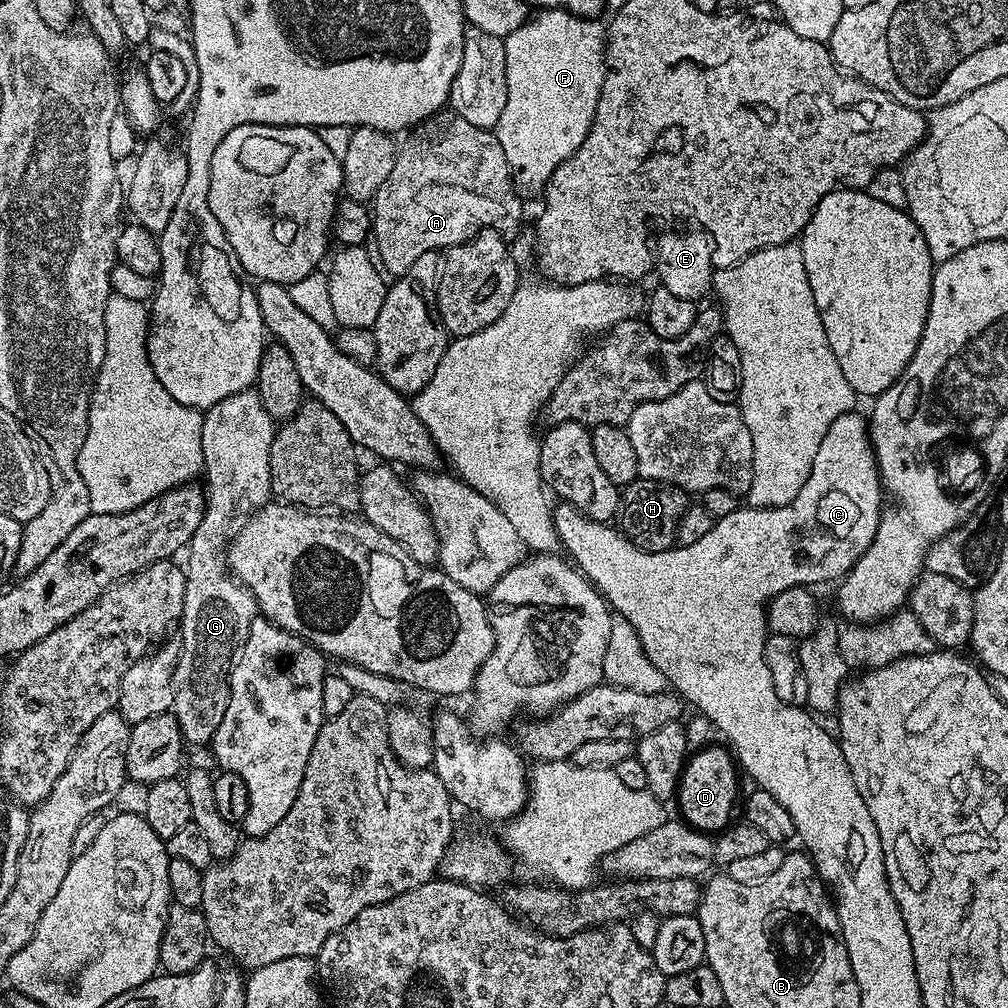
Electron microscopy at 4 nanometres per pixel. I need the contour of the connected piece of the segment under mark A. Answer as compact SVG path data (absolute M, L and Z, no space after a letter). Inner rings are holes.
M441 110L416 125L404 138L396 153L394 170L390 170L386 182L376 191L370 208L374 244L376 240L374 252L389 277L395 278L410 270L422 254L453 248L455 244L471 240L483 228L492 228L505 238L521 231L521 197L512 183L512 171L495 131L471 125L451 110Z

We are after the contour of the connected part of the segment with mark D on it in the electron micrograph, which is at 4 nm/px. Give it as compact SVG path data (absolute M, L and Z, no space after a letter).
M727 747L704 748L689 755L684 772L680 775L678 801L684 823L692 825L698 832L719 834L729 827L733 819L732 807L736 804L736 772L738 764Z

